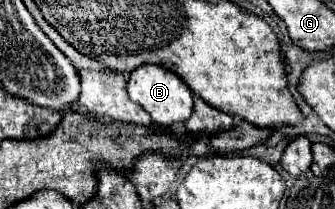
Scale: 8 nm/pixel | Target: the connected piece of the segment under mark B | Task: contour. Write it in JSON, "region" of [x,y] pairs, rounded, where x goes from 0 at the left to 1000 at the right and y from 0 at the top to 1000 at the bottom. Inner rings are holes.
{"region":[[[424,306],[418,325],[406,325],[382,383],[382,459],[454,555],[460,593],[478,603],[519,603],[561,574],[579,507],[579,459],[561,402],[478,306]]]}

